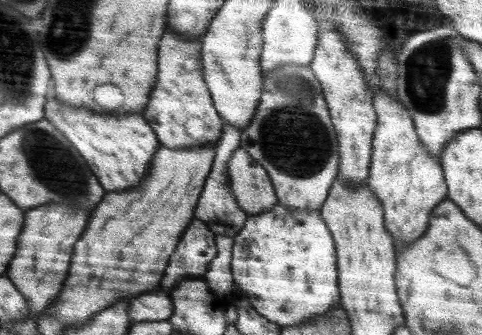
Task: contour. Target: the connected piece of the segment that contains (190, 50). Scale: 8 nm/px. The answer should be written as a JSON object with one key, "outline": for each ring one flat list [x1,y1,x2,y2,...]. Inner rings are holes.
{"outline":[[174,30,166,31,161,38,158,62,160,72,154,85,150,102,143,117,152,124,160,144,171,150,193,150,202,145,217,145,225,124,218,116,212,92,204,79,204,69,200,59,202,39,184,39]]}

